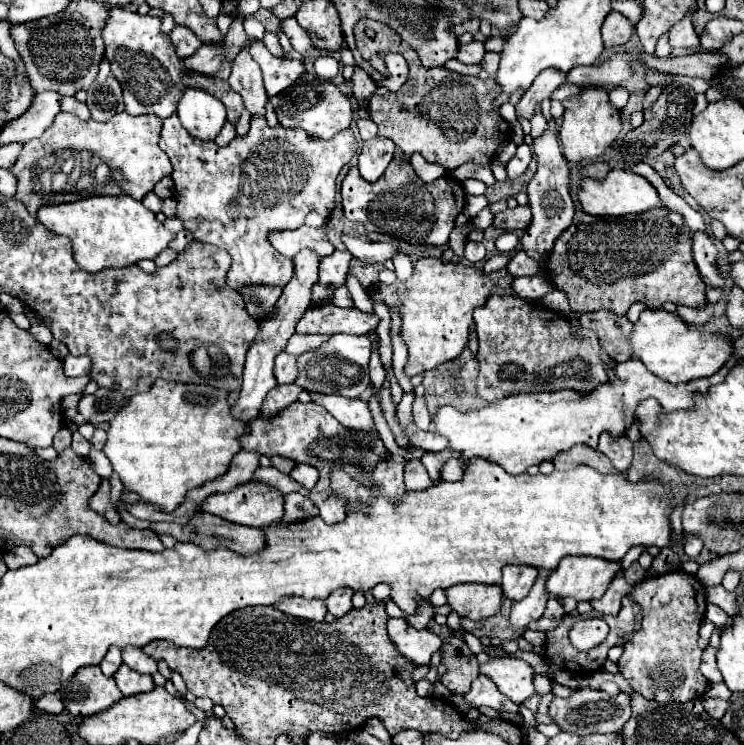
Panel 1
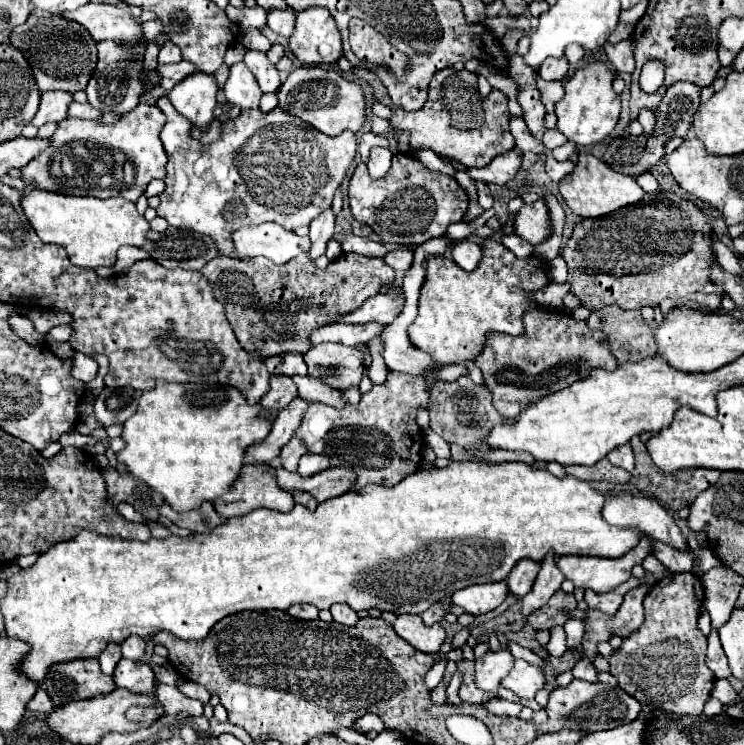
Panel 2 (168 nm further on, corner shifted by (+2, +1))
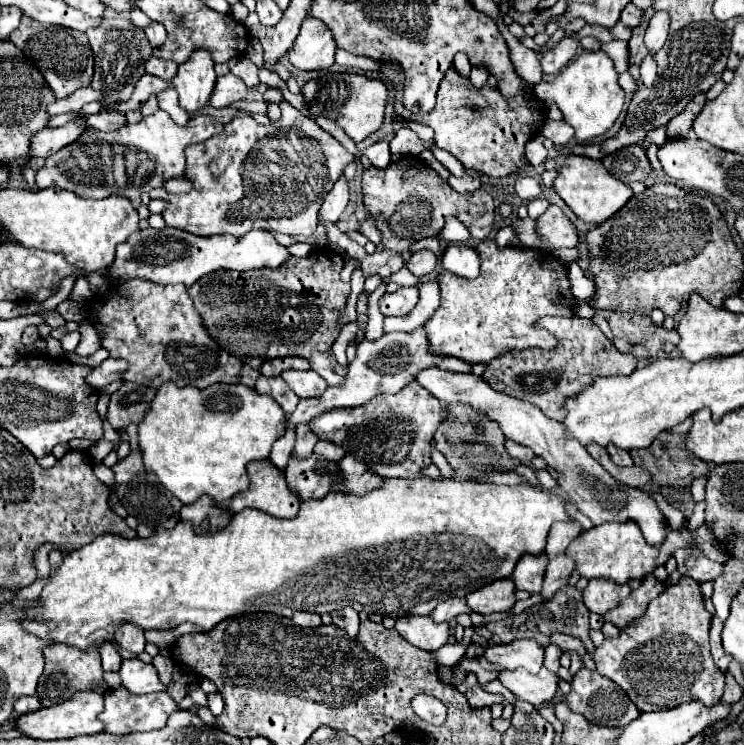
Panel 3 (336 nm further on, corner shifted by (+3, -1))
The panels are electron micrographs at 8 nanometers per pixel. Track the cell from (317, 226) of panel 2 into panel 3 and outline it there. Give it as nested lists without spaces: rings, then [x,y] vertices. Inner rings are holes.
[[[341,175],[335,181],[333,189],[325,195],[325,201],[321,205],[323,219],[335,223],[339,219],[339,215],[343,213],[343,209],[347,207],[347,203],[349,203],[349,181],[345,179],[345,175]]]

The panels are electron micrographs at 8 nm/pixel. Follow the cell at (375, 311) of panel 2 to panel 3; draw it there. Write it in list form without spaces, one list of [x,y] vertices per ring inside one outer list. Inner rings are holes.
[[[399,287],[395,293],[385,293],[379,301],[383,315],[407,315],[419,301],[417,287]]]

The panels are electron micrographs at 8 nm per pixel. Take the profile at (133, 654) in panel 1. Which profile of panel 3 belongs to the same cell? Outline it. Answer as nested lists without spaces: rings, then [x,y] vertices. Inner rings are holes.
[[[133,623],[119,625],[117,633],[115,633],[115,641],[117,641],[117,645],[121,645],[123,649],[127,649],[129,653],[135,653],[135,655],[141,653],[143,647],[145,647],[143,631],[137,629]]]

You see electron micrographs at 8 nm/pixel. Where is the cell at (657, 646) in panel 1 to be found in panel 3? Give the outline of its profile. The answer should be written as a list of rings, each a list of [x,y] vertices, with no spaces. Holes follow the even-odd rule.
[[[681,577],[677,585],[667,587],[657,599],[649,603],[641,619],[621,629],[617,639],[605,637],[605,641],[593,653],[593,661],[597,665],[597,671],[615,681],[631,697],[631,701],[637,705],[641,713],[673,709],[689,701],[701,701],[705,705],[713,705],[719,703],[725,681],[721,669],[717,669],[717,665],[713,665],[711,659],[709,627],[711,627],[711,613],[703,605],[699,581],[691,577]]]

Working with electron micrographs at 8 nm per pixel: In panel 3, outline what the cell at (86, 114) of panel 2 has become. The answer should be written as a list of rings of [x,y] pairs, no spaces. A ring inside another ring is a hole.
[[[97,113],[97,115],[89,115],[87,121],[89,121],[89,127],[105,131],[105,133],[117,131],[127,123],[127,119],[121,113]]]

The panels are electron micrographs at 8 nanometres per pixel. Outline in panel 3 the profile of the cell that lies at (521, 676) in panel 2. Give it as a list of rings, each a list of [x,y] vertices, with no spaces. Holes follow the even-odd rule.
[[[543,667],[537,675],[531,675],[525,669],[501,671],[499,681],[509,691],[513,691],[517,697],[521,697],[523,701],[527,701],[535,707],[553,701],[553,697],[557,695],[557,689],[559,689],[559,677],[553,671],[549,671],[547,667]]]

